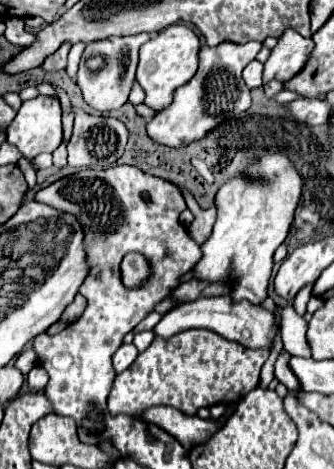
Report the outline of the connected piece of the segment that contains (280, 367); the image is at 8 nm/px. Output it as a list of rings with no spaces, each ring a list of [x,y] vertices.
[[[283,350],[283,352],[279,354],[279,360],[275,363],[274,376],[281,384],[285,384],[289,390],[297,390],[297,388],[299,388],[299,386],[297,386],[297,378],[293,378],[293,372],[289,372],[287,360],[289,360],[289,354]]]

